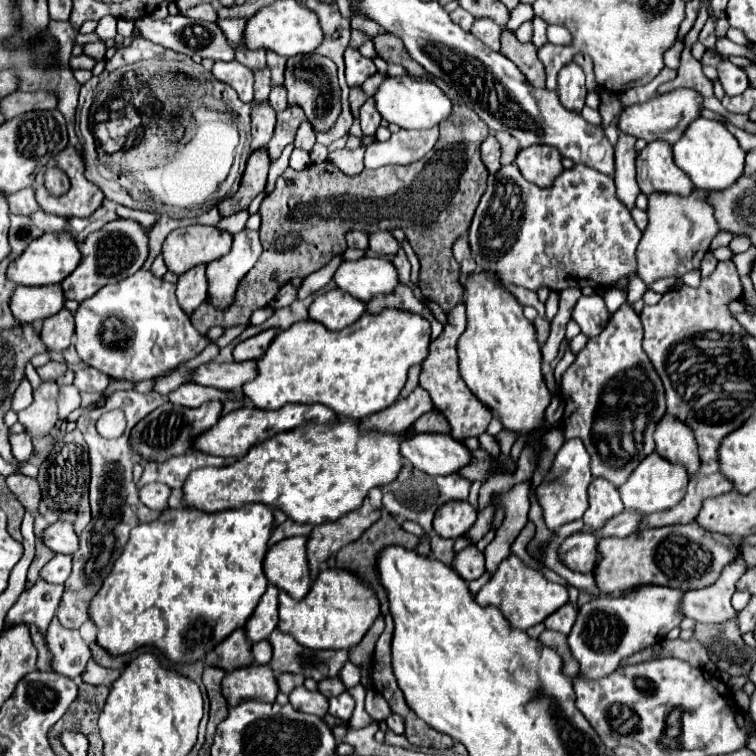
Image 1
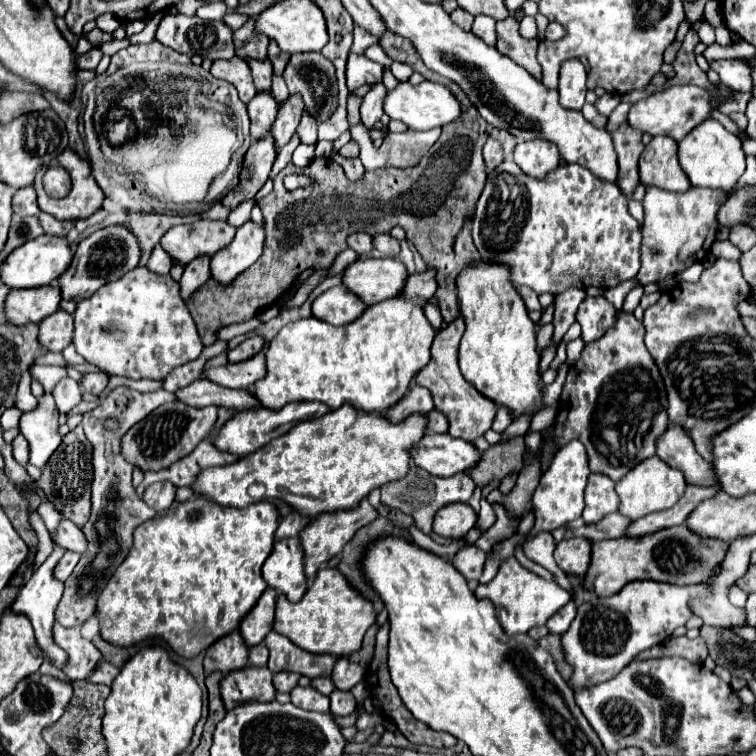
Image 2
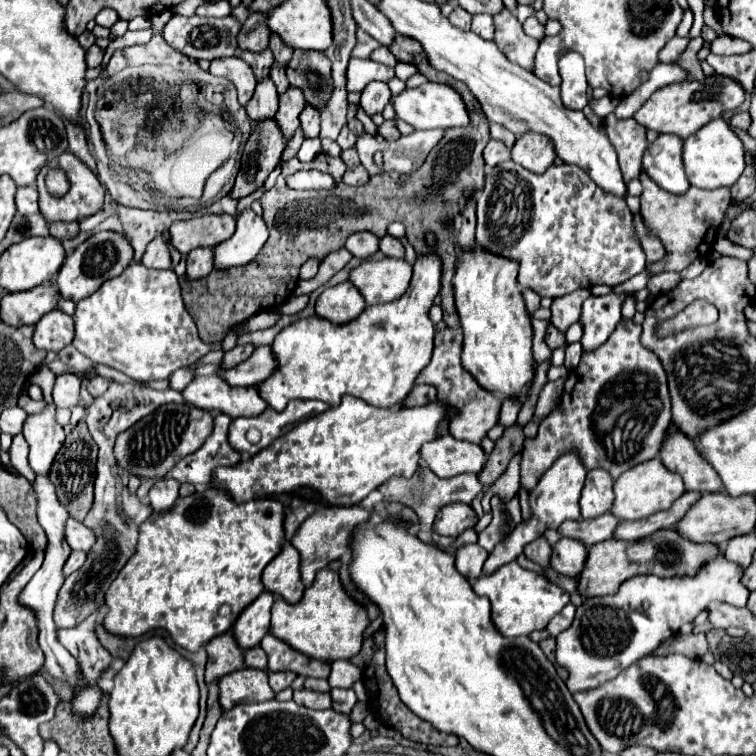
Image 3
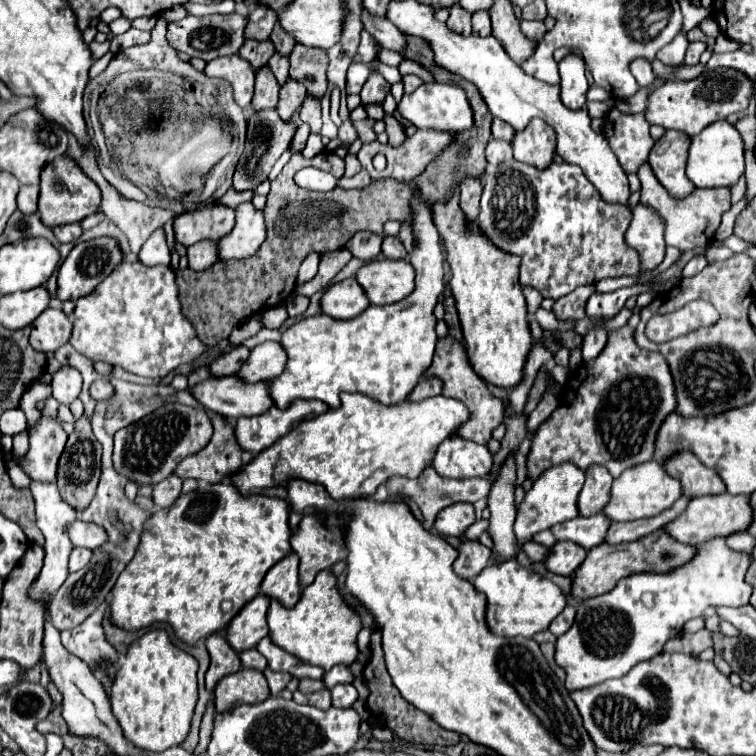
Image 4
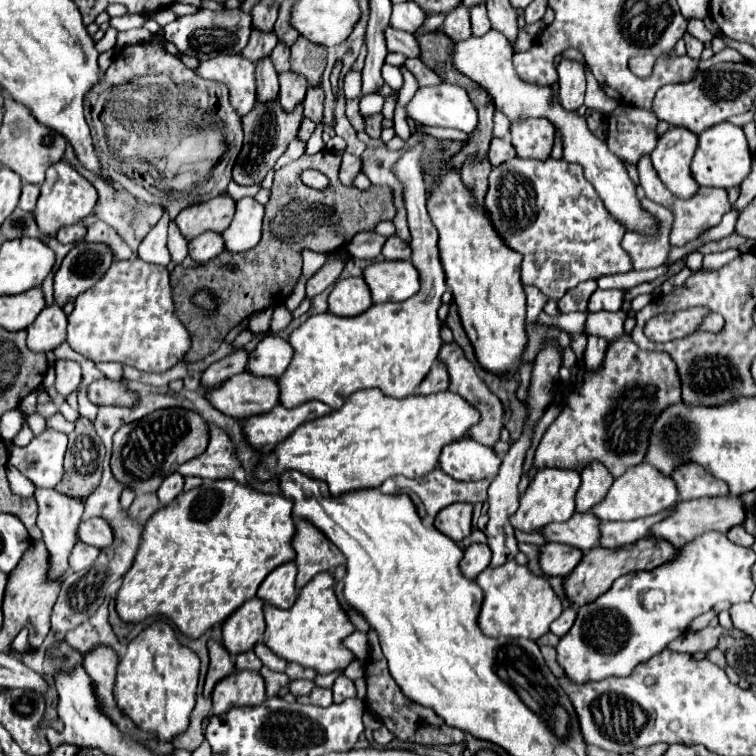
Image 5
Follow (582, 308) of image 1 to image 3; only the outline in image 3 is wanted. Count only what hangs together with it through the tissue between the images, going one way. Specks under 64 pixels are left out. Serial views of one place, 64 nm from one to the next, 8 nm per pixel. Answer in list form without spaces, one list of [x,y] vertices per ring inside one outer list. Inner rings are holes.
[[[606,294],[606,296],[590,296],[580,314],[580,324],[584,328],[582,334],[582,346],[584,350],[598,348],[610,332],[616,328],[616,324],[622,320],[620,306],[624,302],[626,294]]]

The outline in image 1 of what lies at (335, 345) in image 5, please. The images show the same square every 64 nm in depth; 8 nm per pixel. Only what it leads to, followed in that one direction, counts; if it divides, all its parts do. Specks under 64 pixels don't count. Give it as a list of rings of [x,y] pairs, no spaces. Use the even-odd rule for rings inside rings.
[[[384,310],[376,316],[366,312],[360,320],[340,332],[330,332],[312,320],[296,322],[282,330],[274,338],[268,352],[256,362],[256,378],[244,384],[244,396],[262,410],[278,410],[284,404],[324,404],[338,416],[364,420],[366,416],[376,414],[396,402],[406,384],[408,368],[424,362],[428,356],[428,344],[430,324],[422,316],[400,310]]]

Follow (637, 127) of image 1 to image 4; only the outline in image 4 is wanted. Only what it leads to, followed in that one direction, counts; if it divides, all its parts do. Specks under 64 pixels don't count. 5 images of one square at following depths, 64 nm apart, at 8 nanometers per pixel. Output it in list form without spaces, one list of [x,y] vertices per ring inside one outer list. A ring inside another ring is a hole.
[[[726,68],[720,70],[704,70],[698,78],[688,82],[666,82],[660,88],[656,88],[648,96],[648,106],[644,110],[644,116],[650,124],[662,126],[664,130],[680,130],[688,136],[698,134],[708,124],[716,120],[724,120],[732,112],[746,110],[750,96],[752,96],[754,82],[746,76],[740,76],[740,72],[732,72]]]

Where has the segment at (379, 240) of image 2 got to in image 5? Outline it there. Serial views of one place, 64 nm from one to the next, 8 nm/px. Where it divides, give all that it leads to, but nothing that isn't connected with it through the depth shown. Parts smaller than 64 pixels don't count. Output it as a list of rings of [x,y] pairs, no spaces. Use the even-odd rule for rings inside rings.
[[[390,236],[386,242],[384,242],[384,248],[382,248],[382,256],[386,260],[410,260],[410,246],[404,244],[404,240],[400,240],[398,236]]]

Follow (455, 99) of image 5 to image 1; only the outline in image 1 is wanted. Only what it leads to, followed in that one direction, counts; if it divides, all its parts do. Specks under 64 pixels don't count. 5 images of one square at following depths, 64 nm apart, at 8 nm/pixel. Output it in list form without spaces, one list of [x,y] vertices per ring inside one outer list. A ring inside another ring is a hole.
[[[408,74],[388,76],[378,86],[378,90],[374,92],[372,98],[374,98],[374,106],[380,112],[380,116],[384,120],[388,120],[390,124],[398,124],[400,128],[414,128],[414,130],[432,128],[440,120],[448,118],[448,114],[452,112],[450,98],[434,82],[418,82]]]

